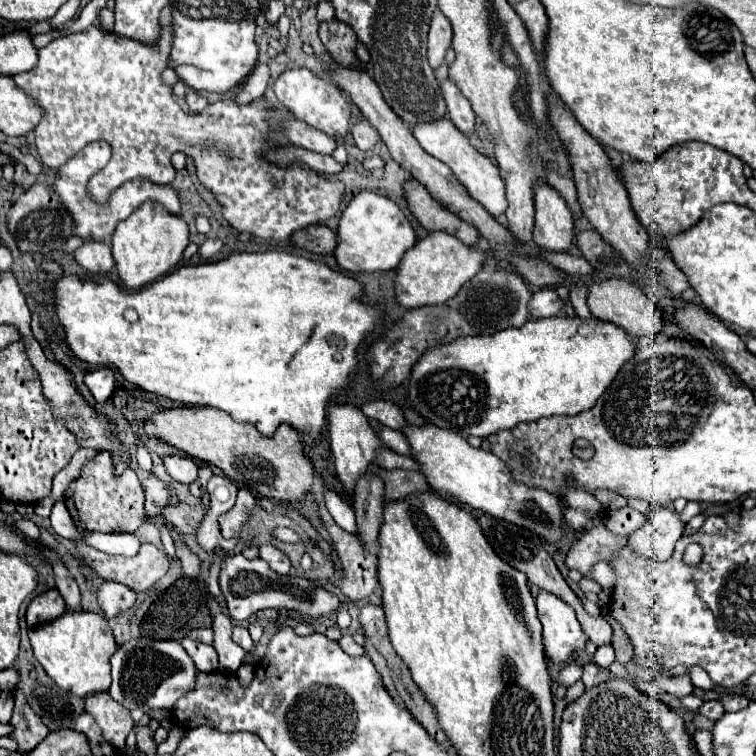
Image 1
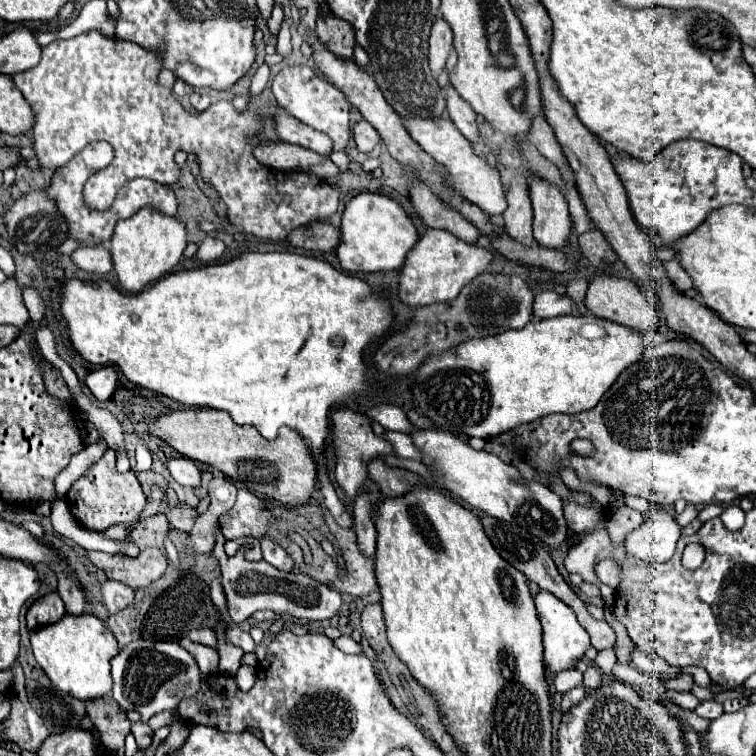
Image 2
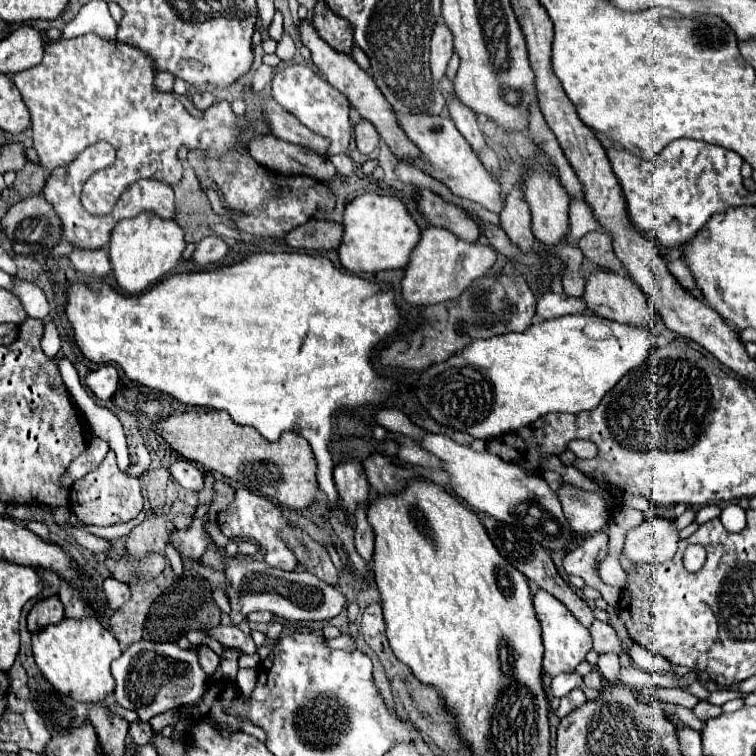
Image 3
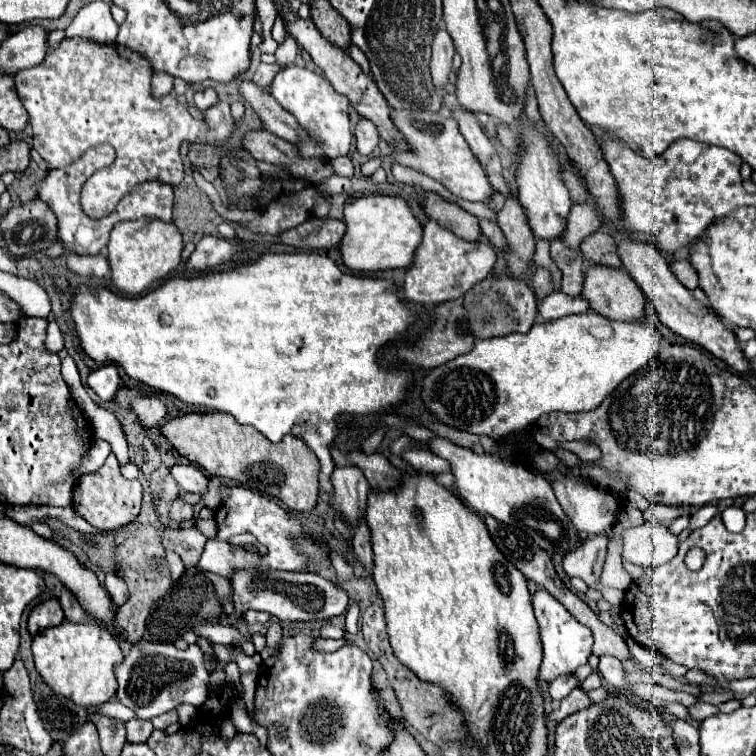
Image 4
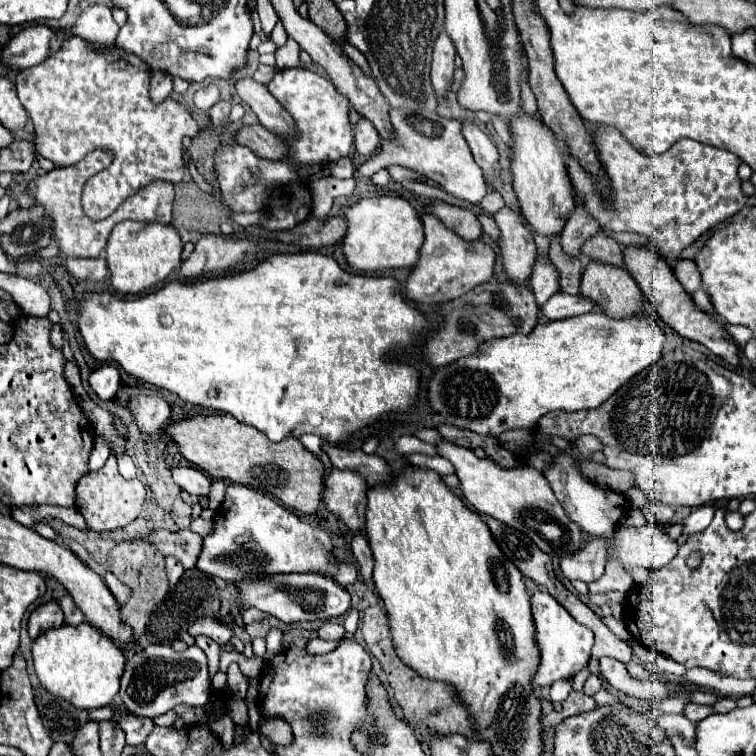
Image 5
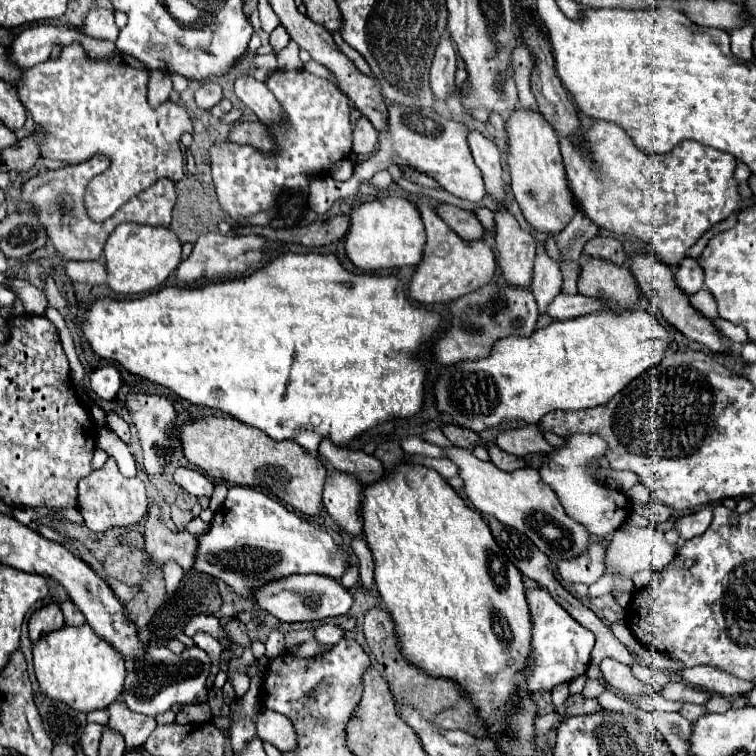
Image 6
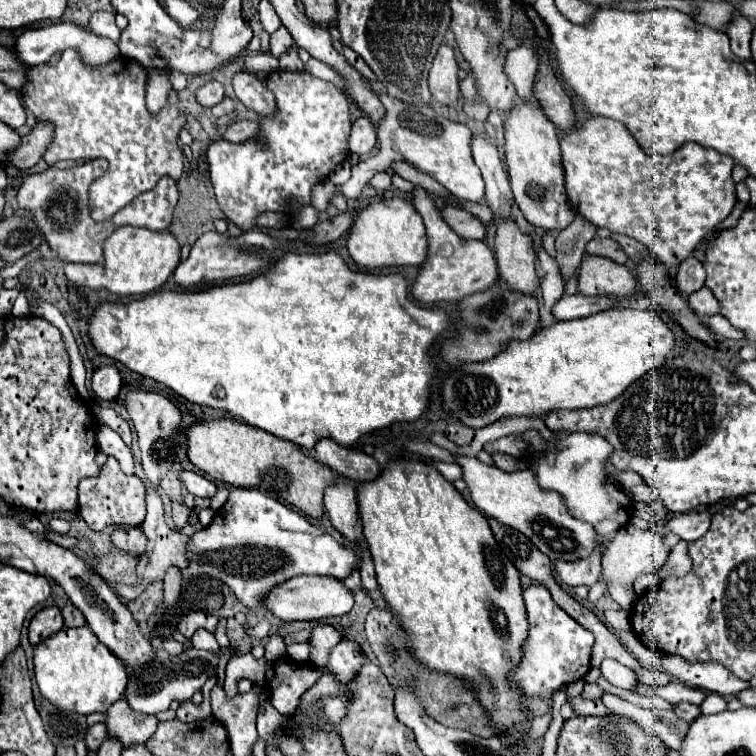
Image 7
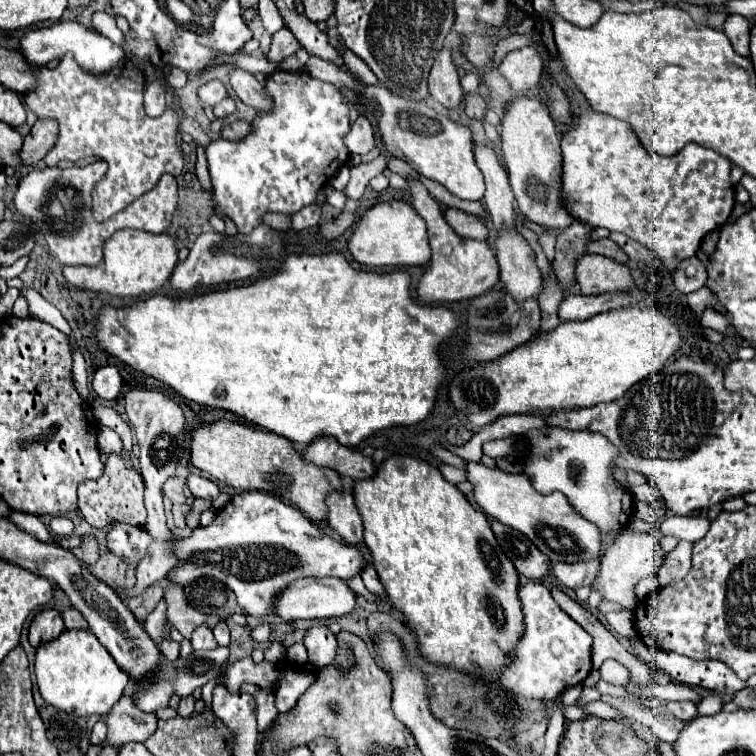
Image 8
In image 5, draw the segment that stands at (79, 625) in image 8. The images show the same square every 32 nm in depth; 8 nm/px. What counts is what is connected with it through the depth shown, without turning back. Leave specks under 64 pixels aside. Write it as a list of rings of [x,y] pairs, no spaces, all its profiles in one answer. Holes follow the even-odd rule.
[[[64,596],[60,602],[60,608],[64,612],[64,622],[66,624],[82,624],[86,618],[80,612],[80,608],[76,608],[76,604],[70,600],[70,596]]]

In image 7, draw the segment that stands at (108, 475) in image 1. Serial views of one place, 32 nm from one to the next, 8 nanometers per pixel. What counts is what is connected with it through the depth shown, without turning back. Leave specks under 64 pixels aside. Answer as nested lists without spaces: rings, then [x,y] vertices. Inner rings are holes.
[[[108,456],[102,472],[96,478],[86,478],[78,486],[78,512],[90,528],[106,528],[110,524],[142,524],[146,518],[144,504],[146,486],[136,474],[124,474],[120,462]]]

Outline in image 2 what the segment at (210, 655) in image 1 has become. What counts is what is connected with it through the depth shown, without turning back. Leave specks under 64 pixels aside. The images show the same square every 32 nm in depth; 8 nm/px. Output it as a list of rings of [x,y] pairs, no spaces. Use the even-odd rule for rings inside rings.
[[[186,636],[180,640],[180,646],[194,656],[201,672],[205,676],[218,672],[219,655],[214,648],[203,644],[194,644]]]

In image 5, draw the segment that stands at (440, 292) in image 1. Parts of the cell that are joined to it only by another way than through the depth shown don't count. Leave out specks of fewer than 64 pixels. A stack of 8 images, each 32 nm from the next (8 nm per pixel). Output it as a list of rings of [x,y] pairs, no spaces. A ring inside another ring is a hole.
[[[424,206],[422,222],[424,222],[426,240],[420,248],[420,260],[414,266],[406,284],[406,296],[410,300],[420,304],[444,304],[464,296],[472,288],[492,278],[496,254],[488,244],[484,244],[482,240],[476,242],[462,240],[458,234],[446,228],[434,214],[430,214],[428,206]]]

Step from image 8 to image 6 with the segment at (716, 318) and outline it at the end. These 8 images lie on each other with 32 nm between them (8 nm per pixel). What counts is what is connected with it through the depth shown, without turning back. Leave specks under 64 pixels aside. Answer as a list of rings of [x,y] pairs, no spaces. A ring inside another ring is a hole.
[[[718,318],[713,321],[713,324],[721,331],[720,334],[727,340],[733,342],[745,342],[748,340],[748,334],[742,326],[736,326],[725,319]]]

